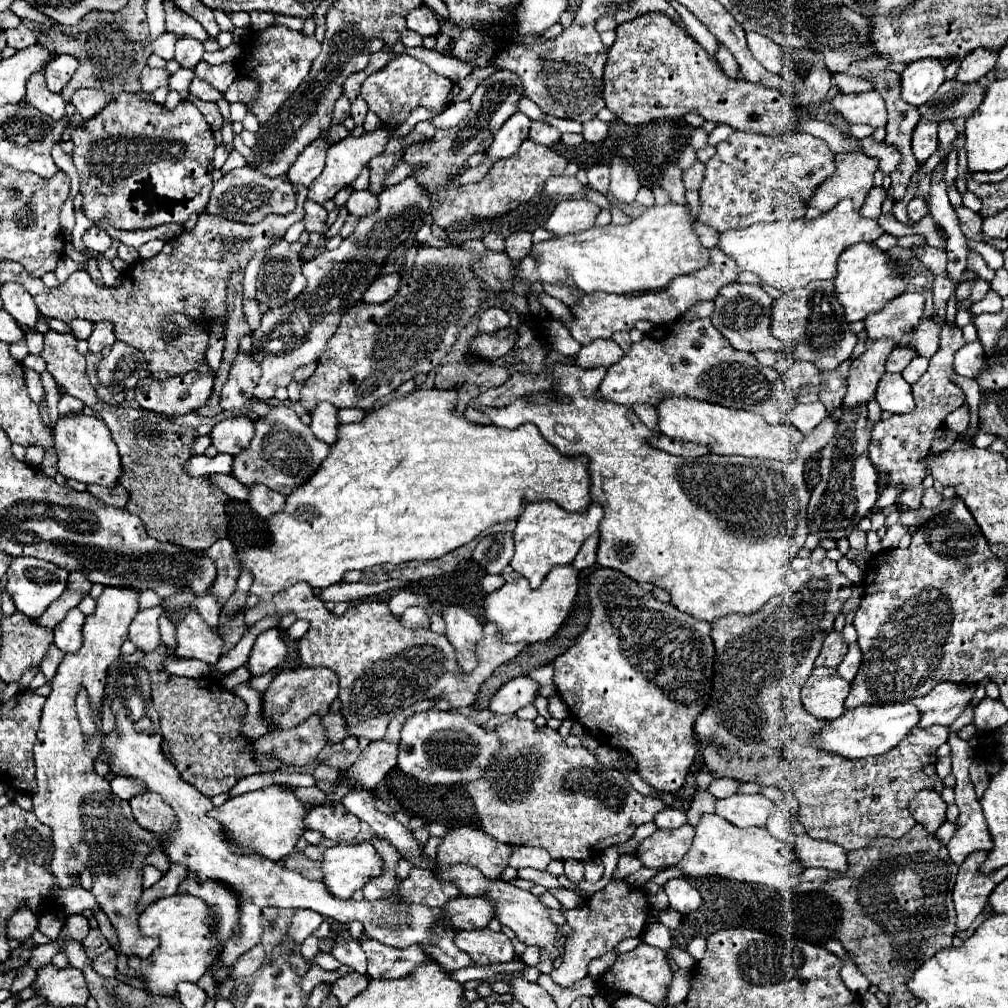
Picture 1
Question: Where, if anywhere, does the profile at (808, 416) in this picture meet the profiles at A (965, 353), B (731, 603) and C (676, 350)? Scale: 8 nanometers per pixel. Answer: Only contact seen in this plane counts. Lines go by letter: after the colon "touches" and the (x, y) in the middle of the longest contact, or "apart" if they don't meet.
A: apart
B: touches (816, 426)
C: touches (789, 411)

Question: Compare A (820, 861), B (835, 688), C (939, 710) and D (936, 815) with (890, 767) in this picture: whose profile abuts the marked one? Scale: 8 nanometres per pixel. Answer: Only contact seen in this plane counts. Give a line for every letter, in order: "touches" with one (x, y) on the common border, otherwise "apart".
A: touches (828, 840)
B: touches (802, 702)
C: touches (934, 724)
D: touches (912, 799)

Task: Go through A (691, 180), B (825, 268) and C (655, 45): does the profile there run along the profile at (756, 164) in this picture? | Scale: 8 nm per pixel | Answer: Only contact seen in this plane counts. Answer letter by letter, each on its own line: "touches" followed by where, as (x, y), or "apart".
A: touches (703, 176)
B: touches (762, 222)
C: touches (766, 135)

